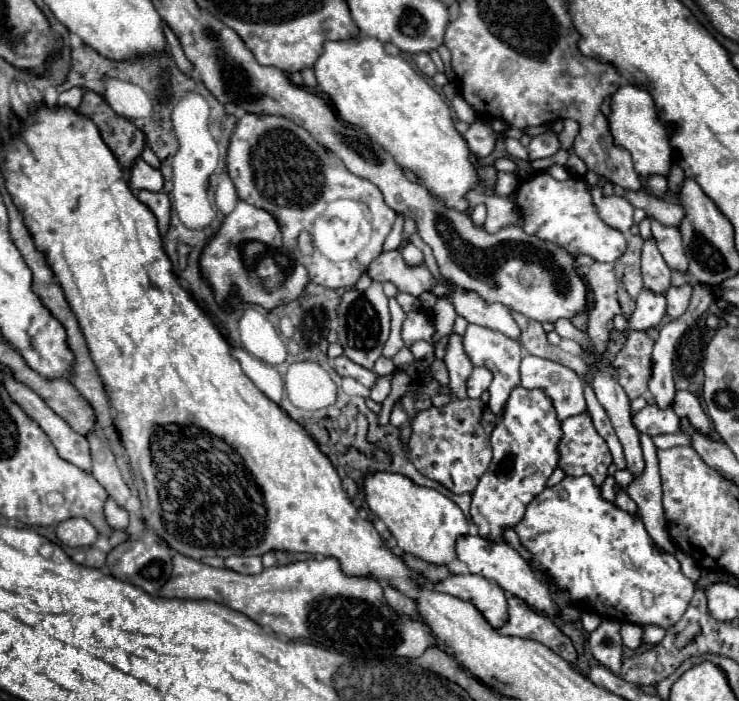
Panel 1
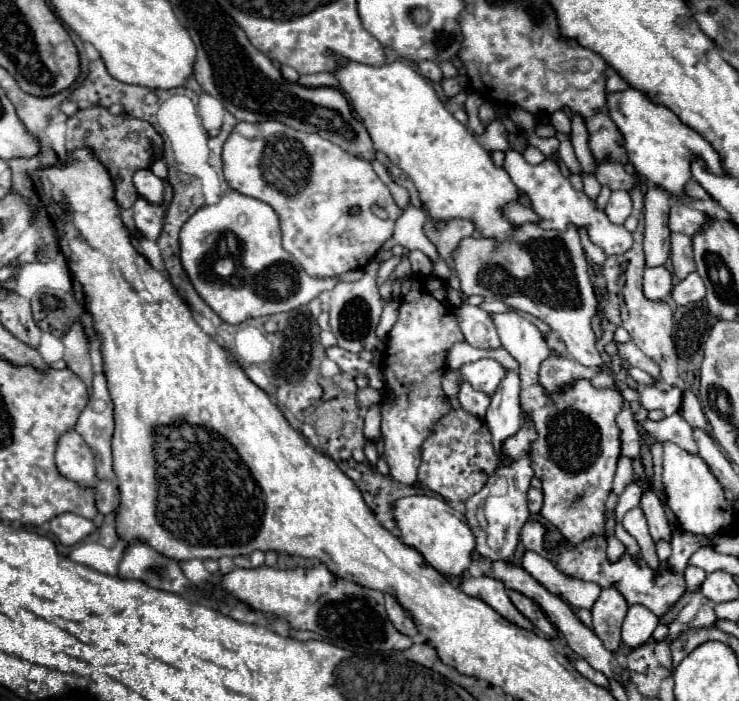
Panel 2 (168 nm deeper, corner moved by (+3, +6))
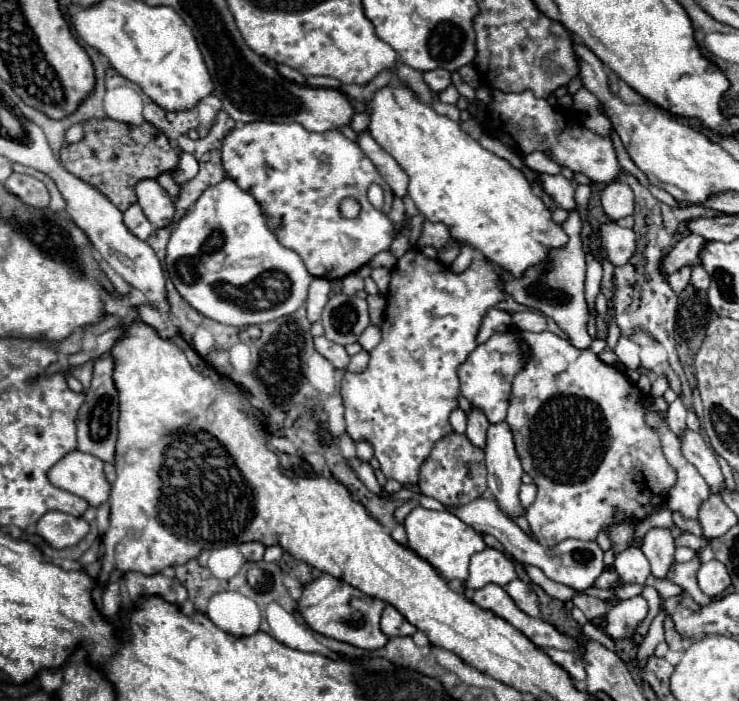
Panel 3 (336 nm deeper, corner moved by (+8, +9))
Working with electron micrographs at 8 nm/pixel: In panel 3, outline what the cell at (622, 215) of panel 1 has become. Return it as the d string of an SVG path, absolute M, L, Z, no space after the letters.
M613 181L605 187L601 193L601 205L609 219L617 221L621 217L627 217L633 213L633 191L629 185L623 185L621 181Z

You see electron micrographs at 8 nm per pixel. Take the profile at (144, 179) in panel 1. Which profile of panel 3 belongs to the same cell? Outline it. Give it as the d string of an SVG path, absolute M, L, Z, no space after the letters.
M139 181L137 197L147 219L157 227L167 227L175 215L175 203L157 181Z

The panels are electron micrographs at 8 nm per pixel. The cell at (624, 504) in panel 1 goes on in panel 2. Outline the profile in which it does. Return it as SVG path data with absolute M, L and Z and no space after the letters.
M632 508L632 510L624 516L622 526L626 528L626 532L628 532L630 536L636 538L636 542L638 542L638 546L640 546L640 552L642 552L644 560L648 562L648 566L656 570L656 568L658 568L658 556L656 556L654 540L652 540L650 532L648 532L648 524L646 524L646 518L644 518L642 510L640 510L640 508Z

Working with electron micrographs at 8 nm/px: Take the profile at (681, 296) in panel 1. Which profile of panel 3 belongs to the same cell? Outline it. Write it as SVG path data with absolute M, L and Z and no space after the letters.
M703 265L693 267L693 273L691 273L691 285L695 285L697 289L709 289L709 283L711 283L711 279L709 279L707 271L703 269Z

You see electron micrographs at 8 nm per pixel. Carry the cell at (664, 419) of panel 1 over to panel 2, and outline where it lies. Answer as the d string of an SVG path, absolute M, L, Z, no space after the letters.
M672 414L672 416L666 416L662 420L650 420L646 418L644 420L644 430L648 434L652 434L656 440L670 440L674 444L678 444L680 448L688 450L688 452L698 452L696 448L696 442L692 440L692 428L690 424L680 416L680 414Z

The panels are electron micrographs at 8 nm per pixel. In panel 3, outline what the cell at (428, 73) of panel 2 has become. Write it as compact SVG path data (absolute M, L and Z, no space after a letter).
M447 69L427 71L427 73L423 73L423 79L433 91L443 91L443 89L447 89L451 85L451 73Z

